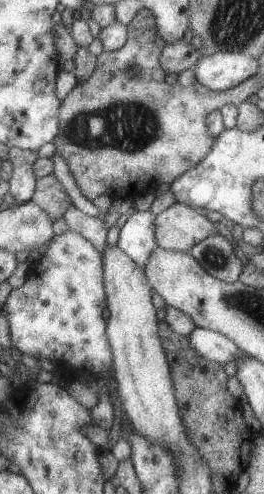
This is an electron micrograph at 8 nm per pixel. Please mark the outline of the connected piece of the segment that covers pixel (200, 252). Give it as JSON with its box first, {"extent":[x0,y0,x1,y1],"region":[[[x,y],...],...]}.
{"extent":[187,233,243,282],"region":[[[217,233],[196,243],[187,255],[190,255],[205,273],[222,282],[236,282],[243,269],[242,263],[234,255],[234,247]]]}

